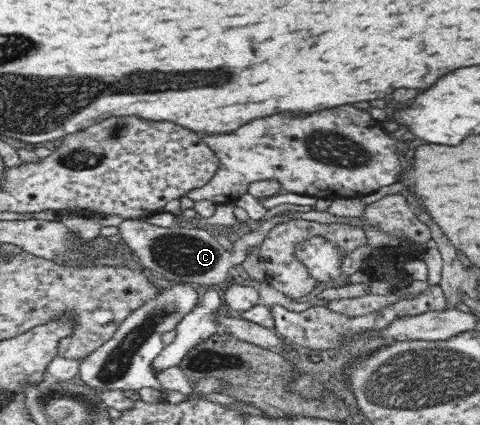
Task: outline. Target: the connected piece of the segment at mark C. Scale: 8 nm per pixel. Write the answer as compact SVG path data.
M314 209L306 213L285 211L282 214L277 214L271 220L262 223L258 230L254 230L250 234L244 234L235 242L228 244L219 240L209 228L186 228L184 225L161 228L160 226L150 225L142 219L124 219L118 228L124 244L128 247L129 254L132 255L139 267L150 269L157 276L172 282L182 282L194 286L200 284L224 286L230 281L228 278L230 268L240 267L241 263L248 258L248 248L260 246L274 226L290 220L308 220L309 222L320 222L320 224L342 222L342 224L360 226L366 232L367 243L373 249L395 247L401 241L400 238L390 237L383 233L378 227L372 227L364 218L336 217L328 212L315 211Z

